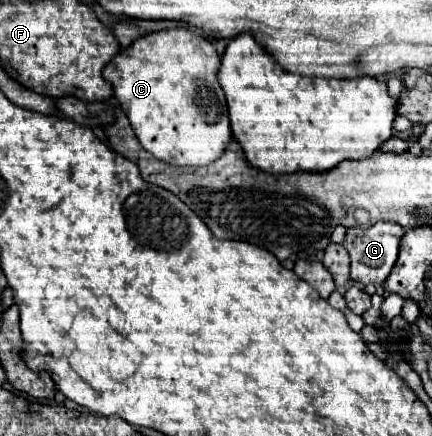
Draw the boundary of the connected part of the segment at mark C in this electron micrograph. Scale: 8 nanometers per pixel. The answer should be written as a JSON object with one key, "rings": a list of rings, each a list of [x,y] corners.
{"rings":[[[168,28],[122,48],[104,66],[102,76],[112,84],[140,144],[152,156],[174,166],[206,166],[232,140],[226,96],[216,80],[218,70],[220,56],[206,38],[188,28]]]}

